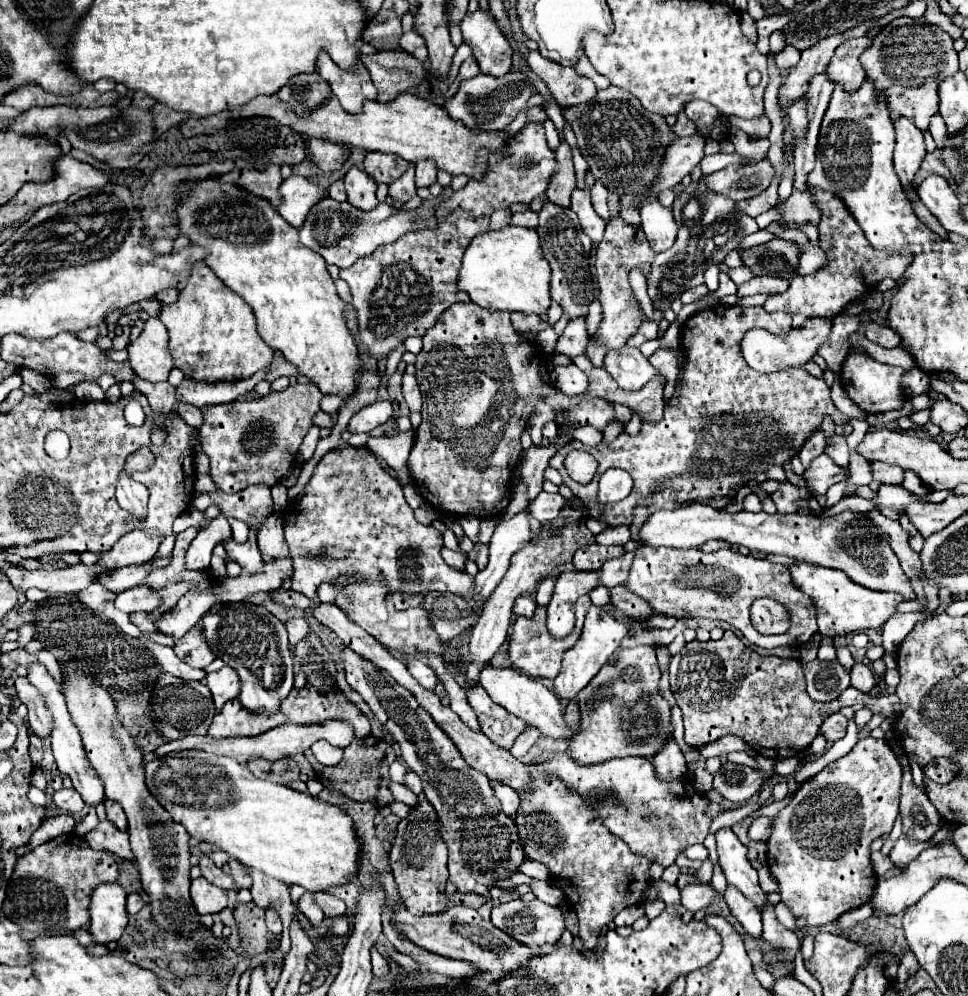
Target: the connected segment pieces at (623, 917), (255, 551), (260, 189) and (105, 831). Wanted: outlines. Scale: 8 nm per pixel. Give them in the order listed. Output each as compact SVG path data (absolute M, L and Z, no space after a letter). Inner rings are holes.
M633 905L633 907L625 907L613 921L615 925L633 925L633 921L637 921L643 915L643 907L641 905Z
M253 531L249 533L249 541L247 543L239 545L233 539L229 539L223 547L227 551L227 557L233 559L235 563L239 563L239 567L245 569L247 573L257 573L265 565L263 559L261 559L261 551L257 547L257 537L255 537Z
M267 165L263 173L253 171L253 169L243 169L237 185L251 191L253 195L269 199L273 207L279 207L281 205L281 193L279 193L281 181L283 177L281 177L279 165Z
M109 819L99 821L99 825L85 835L85 841L93 849L109 851L109 853L115 853L121 859L133 861L133 853L129 849L129 837L127 837L127 833L119 831Z

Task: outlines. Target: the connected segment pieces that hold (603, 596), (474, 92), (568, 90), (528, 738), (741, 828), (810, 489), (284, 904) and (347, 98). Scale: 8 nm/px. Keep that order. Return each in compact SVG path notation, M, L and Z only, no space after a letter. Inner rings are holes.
M597 585L597 587L589 593L589 597L591 597L593 605L599 605L599 607L609 603L609 591L607 591L607 587L603 587L603 585Z
M509 71L501 79L479 73L473 79L461 81L457 93L445 99L443 109L449 113L451 119L461 121L471 131L501 131L507 123L513 121L517 111L525 107L525 101L529 97L531 97L531 85L523 73Z
M529 51L527 63L533 73L537 73L551 89L553 97L561 107L573 107L587 103L595 97L597 87L589 77L583 77L575 71L575 67L563 67L557 65L545 57L541 57L539 51Z
M527 727L527 731L513 743L511 755L515 759L523 759L527 755L527 751L533 747L533 743L537 741L537 737L539 737L539 731L535 727Z
M747 817L747 819L743 819L741 823L733 825L733 831L735 831L735 835L737 835L747 847L755 847L755 841L749 841L749 839L747 839L747 829L749 829L749 825L751 825L751 817Z
M825 453L815 457L809 465L809 469L805 469L803 473L805 479L805 491L815 497L815 495L825 495L827 489L833 483L839 483L843 479L847 479L847 469L835 465Z
M247 869L247 875L253 879L253 885L251 885L253 901L261 909L273 909L281 917L283 931L280 939L280 950L286 955L291 947L289 923L295 917L295 907L289 899L289 887L283 881L265 877L263 873L259 873L255 869Z
M321 51L317 59L317 71L331 85L341 107L349 113L359 113L363 101L375 99L377 95L367 67L361 61L357 61L353 69L341 69L327 53Z

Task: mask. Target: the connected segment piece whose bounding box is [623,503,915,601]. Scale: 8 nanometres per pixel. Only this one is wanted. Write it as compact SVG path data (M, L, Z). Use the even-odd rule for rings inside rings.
M693 503L687 507L679 507L673 511L655 511L639 529L635 539L629 539L623 549L635 551L639 547L675 547L675 549L689 549L701 547L709 539L723 539L727 543L743 545L749 551L763 551L763 553L777 553L795 559L803 559L813 565L831 567L843 571L853 583L873 591L893 591L907 599L915 595L909 589L909 579L903 573L897 557L891 553L887 537L875 527L861 519L861 513L841 513L837 517L813 517L813 515L769 515L769 513L721 513L711 509L709 505Z

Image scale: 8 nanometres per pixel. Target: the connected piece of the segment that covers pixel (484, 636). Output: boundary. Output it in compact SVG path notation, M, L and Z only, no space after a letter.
M569 497L565 499L565 507L559 511L559 517L565 517L567 523L553 531L551 521L541 523L539 533L535 533L531 537L529 543L525 543L513 557L511 557L511 565L509 571L505 573L505 577L501 579L501 583L497 585L497 589L489 595L487 603L481 609L481 615L477 619L477 625L471 627L471 637L469 637L469 657L465 663L465 693L469 693L469 689L475 687L477 677L481 675L481 669L491 661L491 657L497 653L497 649L503 645L505 637L507 637L507 629L509 629L509 621L513 615L513 603L517 597L535 591L535 587L539 585L539 581L547 579L553 575L553 569L565 563L571 563L573 553L577 549L581 549L581 545L591 545L595 543L595 535L587 529L587 519L591 517L589 507L579 499L579 497Z

